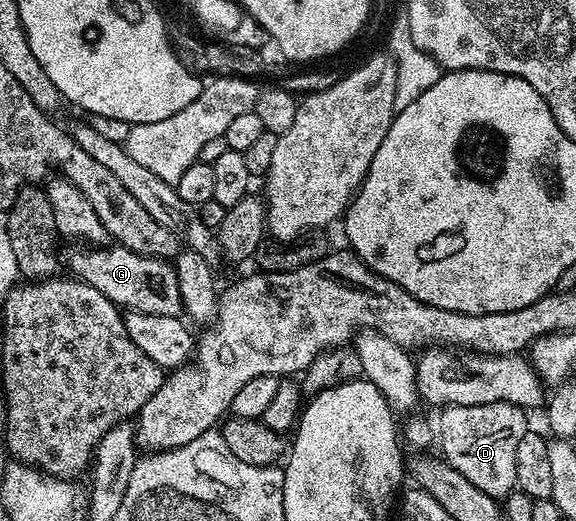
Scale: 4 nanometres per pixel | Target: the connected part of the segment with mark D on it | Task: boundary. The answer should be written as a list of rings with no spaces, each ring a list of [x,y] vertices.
[[[508,402],[444,406],[438,414],[437,446],[439,442],[443,461],[457,468],[473,488],[481,488],[491,498],[502,500],[512,493],[517,480],[517,444],[529,429],[524,407]]]

